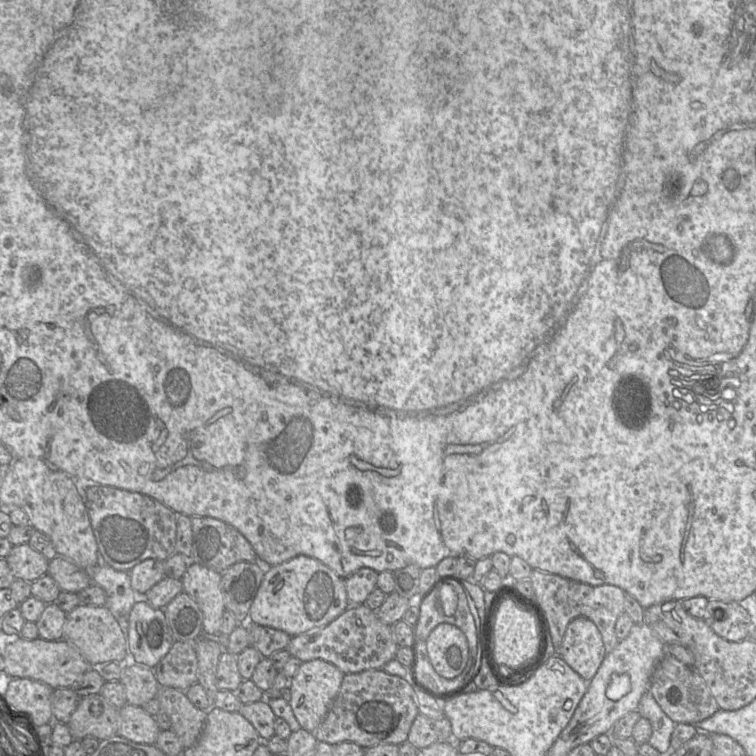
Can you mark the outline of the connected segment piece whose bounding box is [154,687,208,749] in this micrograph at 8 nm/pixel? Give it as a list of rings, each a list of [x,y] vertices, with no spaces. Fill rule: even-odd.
[[[160,687],[157,695],[160,712],[168,715],[172,730],[179,738],[184,749],[193,747],[200,737],[208,712],[195,707],[185,691]]]

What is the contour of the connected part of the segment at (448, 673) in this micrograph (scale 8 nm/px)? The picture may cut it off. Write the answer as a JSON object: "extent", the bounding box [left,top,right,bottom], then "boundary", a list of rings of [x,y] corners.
{"extent":[427,623,469,679],"boundary":[[[450,623],[437,625],[427,639],[427,652],[435,675],[452,679],[465,671],[469,645],[464,632]]]}

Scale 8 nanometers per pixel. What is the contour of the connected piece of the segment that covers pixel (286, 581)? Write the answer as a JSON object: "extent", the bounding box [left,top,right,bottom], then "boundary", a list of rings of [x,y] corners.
{"extent":[247,555,350,637],"boundary":[[[298,555],[265,567],[264,578],[251,604],[247,623],[278,629],[294,637],[326,626],[350,606],[345,579],[315,558]]]}

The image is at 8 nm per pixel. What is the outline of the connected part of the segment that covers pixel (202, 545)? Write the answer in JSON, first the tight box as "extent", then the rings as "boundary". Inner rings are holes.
{"extent":[190,517,259,573],"boundary":[[[191,517],[190,562],[223,573],[238,562],[259,562],[251,543],[231,525],[212,517]]]}

